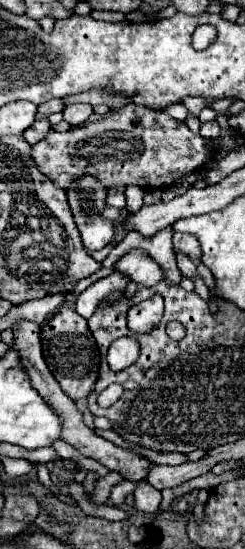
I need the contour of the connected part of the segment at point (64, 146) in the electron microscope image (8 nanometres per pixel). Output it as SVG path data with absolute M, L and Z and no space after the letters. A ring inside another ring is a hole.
M127 104L117 110L109 110L105 116L93 114L85 124L73 126L67 132L51 130L41 142L37 142L31 148L31 154L41 174L47 174L47 178L61 190L73 186L73 182L81 176L99 178L105 190L113 186L141 186L145 190L153 186L173 186L179 178L201 170L209 162L209 156L213 156L213 152L207 146L207 140L201 138L199 134L193 134L183 122L173 120L167 112L155 112L133 104ZM133 118L139 118L139 124L135 124Z

